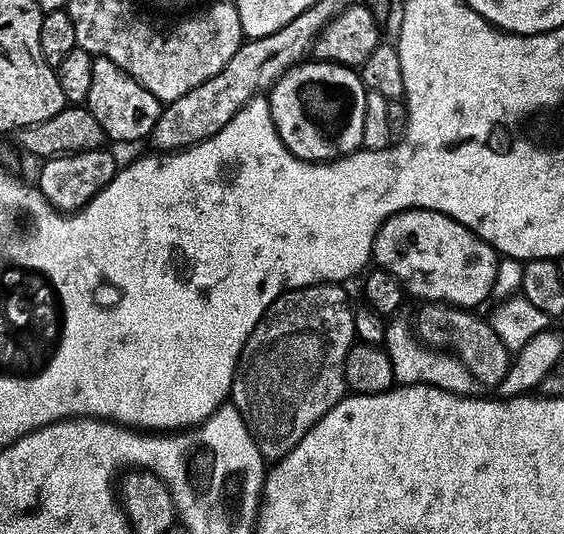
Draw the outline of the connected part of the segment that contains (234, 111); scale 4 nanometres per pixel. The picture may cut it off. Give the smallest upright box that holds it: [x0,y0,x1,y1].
[151,18,321,154]

